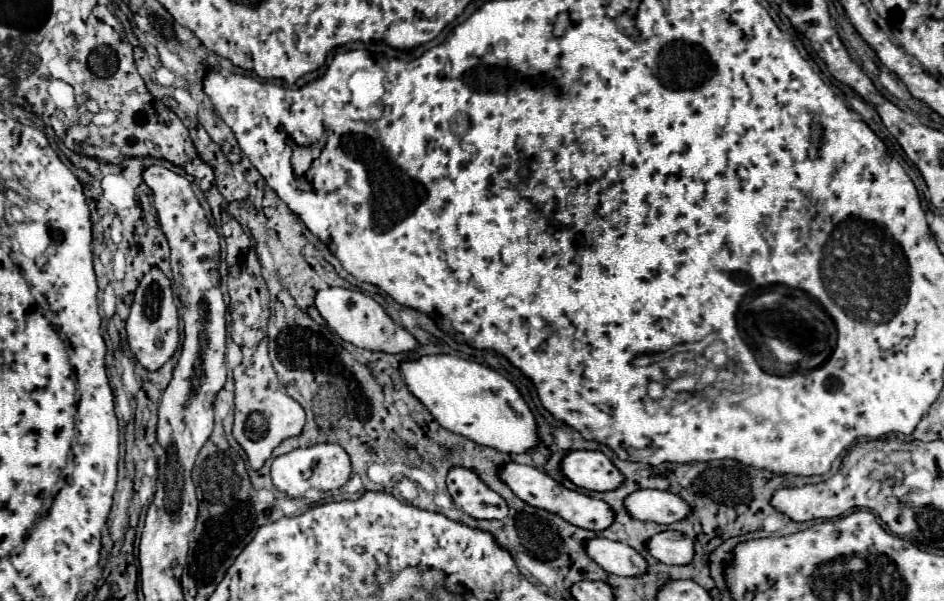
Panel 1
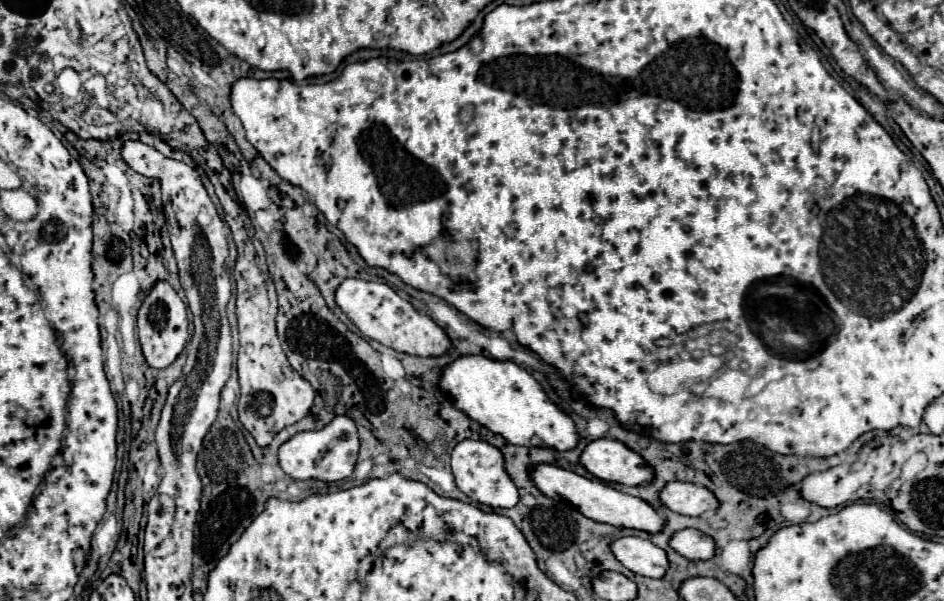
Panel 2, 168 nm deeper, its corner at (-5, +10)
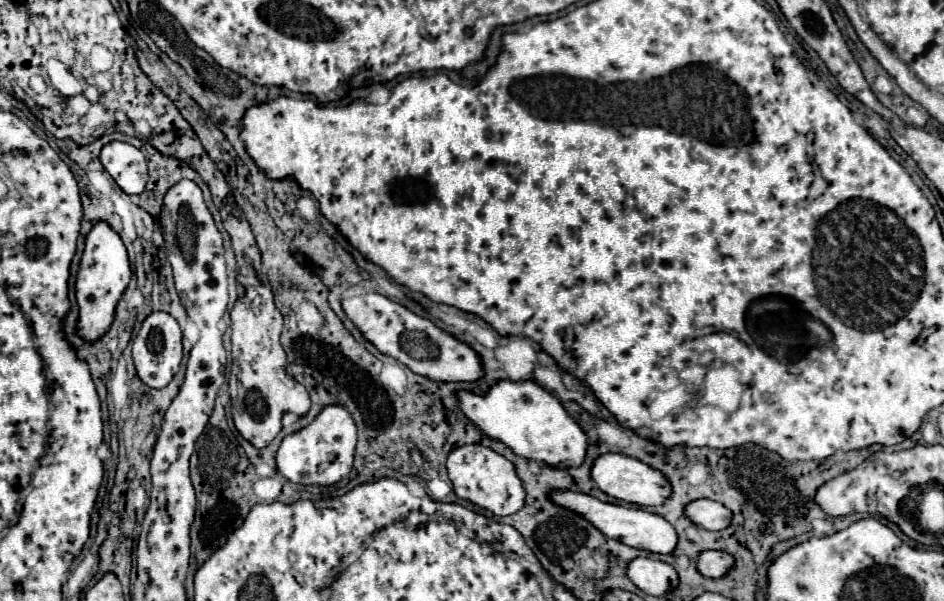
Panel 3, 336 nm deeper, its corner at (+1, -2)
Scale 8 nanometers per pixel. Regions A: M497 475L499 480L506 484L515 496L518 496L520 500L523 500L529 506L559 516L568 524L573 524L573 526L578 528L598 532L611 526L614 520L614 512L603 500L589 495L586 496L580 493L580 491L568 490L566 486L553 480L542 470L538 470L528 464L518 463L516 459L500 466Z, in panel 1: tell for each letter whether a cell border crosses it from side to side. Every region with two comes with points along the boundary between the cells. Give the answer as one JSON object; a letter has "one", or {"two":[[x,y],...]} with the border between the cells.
{"A":"one"}

